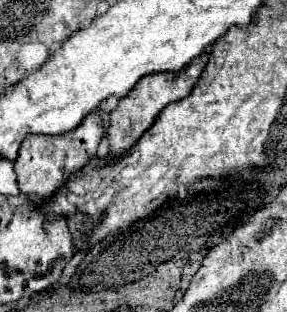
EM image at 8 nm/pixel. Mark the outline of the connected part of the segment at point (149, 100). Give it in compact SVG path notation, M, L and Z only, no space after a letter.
M207 54L195 58L195 62L187 64L183 70L179 70L179 74L149 74L147 78L139 80L133 90L129 90L127 96L123 96L115 108L115 112L109 114L109 128L107 128L107 138L109 138L109 146L111 146L111 152L109 152L109 158L121 158L147 130L149 126L157 120L159 112L171 104L171 102L177 102L181 98L185 98L189 94L189 90L195 86L199 74L203 72L205 64L207 64Z

